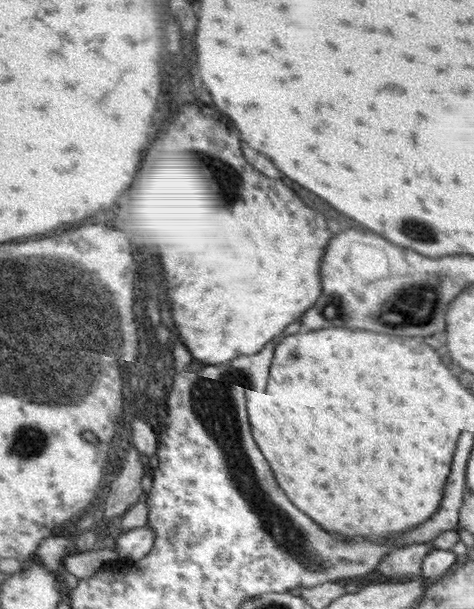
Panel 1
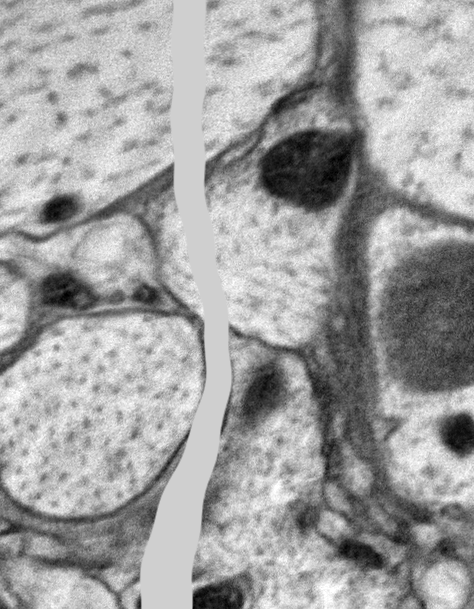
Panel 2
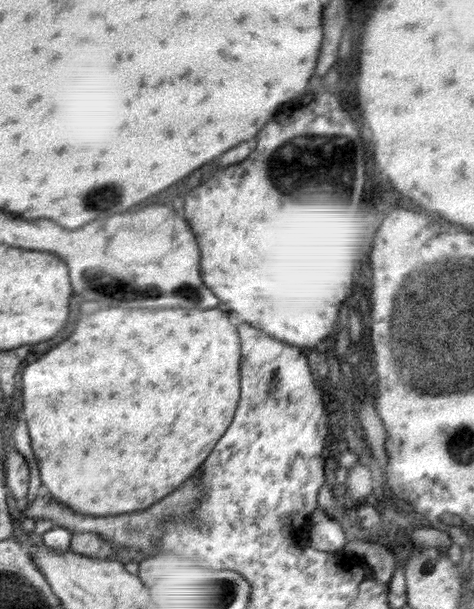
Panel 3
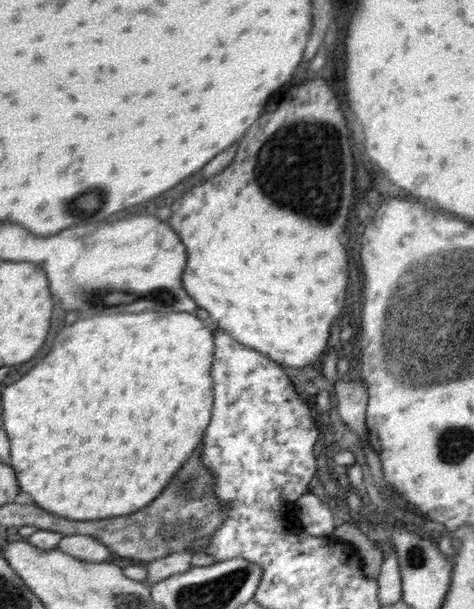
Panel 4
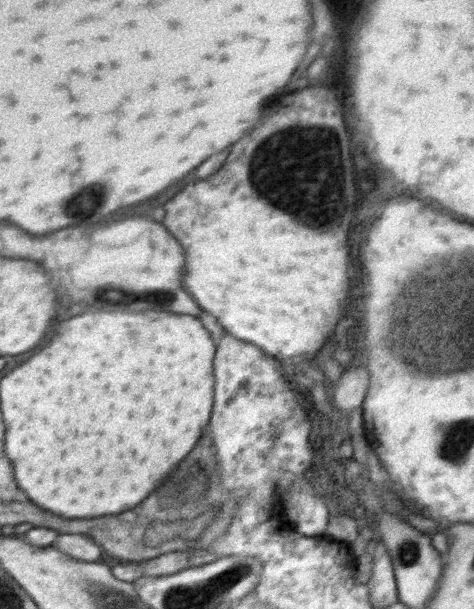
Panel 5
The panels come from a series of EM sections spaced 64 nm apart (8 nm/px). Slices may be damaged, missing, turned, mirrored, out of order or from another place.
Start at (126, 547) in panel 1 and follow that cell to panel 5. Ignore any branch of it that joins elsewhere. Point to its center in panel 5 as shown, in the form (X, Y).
(303, 508)

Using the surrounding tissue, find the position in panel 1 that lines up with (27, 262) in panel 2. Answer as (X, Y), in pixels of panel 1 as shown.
(447, 281)

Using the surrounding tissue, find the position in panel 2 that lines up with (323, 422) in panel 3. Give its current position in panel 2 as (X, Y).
(325, 421)

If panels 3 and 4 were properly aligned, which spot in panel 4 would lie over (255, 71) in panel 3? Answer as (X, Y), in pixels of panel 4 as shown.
(238, 67)

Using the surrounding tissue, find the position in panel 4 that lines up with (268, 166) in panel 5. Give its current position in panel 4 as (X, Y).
(273, 164)

